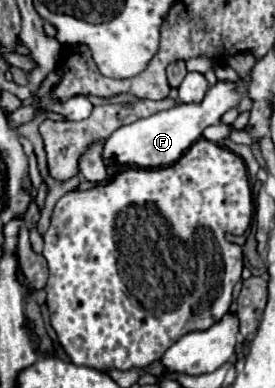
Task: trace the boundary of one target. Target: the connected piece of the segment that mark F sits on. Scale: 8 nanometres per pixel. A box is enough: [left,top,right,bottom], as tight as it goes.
[102,79,246,169]

